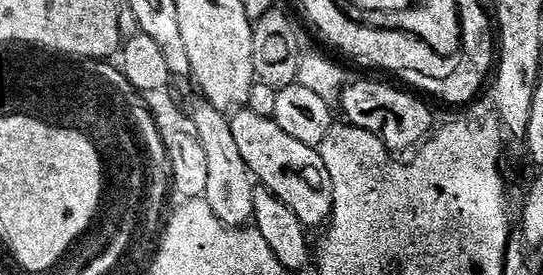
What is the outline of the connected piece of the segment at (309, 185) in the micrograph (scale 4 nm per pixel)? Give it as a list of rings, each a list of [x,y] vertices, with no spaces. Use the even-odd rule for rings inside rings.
[[[248,108],[234,109],[227,119],[231,136],[235,140],[235,145],[239,147],[239,156],[243,156],[245,167],[248,168],[250,175],[256,181],[258,178],[261,181],[258,183],[264,189],[272,192],[279,200],[283,200],[283,204],[287,204],[291,212],[299,216],[302,226],[312,228],[318,225],[317,227],[320,227],[328,219],[329,208],[333,205],[331,180],[327,176],[327,168],[323,168],[320,149],[303,144],[303,140],[295,140],[295,136],[290,136],[287,132],[283,132],[283,128],[279,128],[279,124],[273,117],[259,116],[259,112],[251,112]]]

